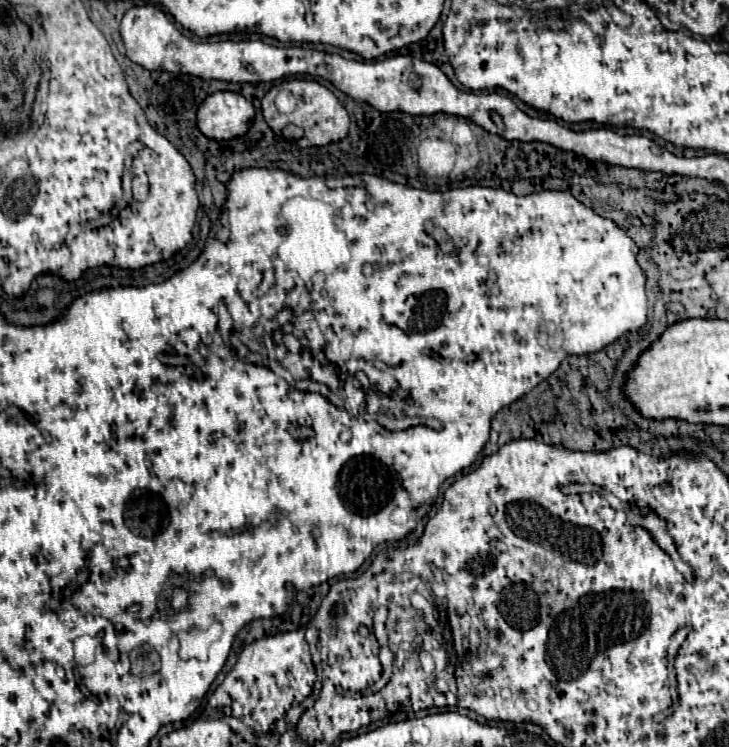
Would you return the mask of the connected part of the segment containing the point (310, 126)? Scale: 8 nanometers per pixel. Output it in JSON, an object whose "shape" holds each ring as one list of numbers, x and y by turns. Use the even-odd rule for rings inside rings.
{"shape":[[292,79,292,81,282,81,282,83,274,85,262,99,262,113,264,113,264,119,266,119,266,123,270,125,270,129,274,133,280,133,282,127,288,125,288,123,294,123,296,127,300,127,304,131,302,141,304,141,306,147,320,147,320,145,340,141,348,135,348,125,350,125,348,113,342,107,342,103,334,97,334,93,330,89,326,89,324,85,320,85,320,83,306,81,306,79],[280,89,288,89,298,101,296,109,290,115,282,115,274,105,274,97,278,95]]}

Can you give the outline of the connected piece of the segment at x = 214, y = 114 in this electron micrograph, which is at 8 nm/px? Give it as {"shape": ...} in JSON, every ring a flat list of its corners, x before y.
{"shape":[[232,91,212,93,198,107,198,129,216,141,242,137,254,121,254,107,248,99]]}

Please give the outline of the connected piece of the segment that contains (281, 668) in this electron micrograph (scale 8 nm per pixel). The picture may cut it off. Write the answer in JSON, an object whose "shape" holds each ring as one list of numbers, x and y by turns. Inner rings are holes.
{"shape":[[304,629,276,633,246,645,238,655,234,669,224,677,222,685,210,697,210,713,218,707,232,711,246,725,258,731,270,731,272,725,296,703,302,703,312,693,316,681,314,663,304,639]]}

